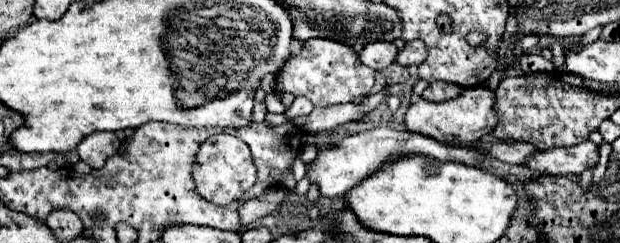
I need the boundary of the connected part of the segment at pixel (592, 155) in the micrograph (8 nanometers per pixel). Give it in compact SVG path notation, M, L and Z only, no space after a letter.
M585 140L577 146L569 148L551 148L537 150L531 158L527 158L527 168L531 174L549 174L549 176L571 176L581 174L583 170L595 166L599 162L599 148Z

